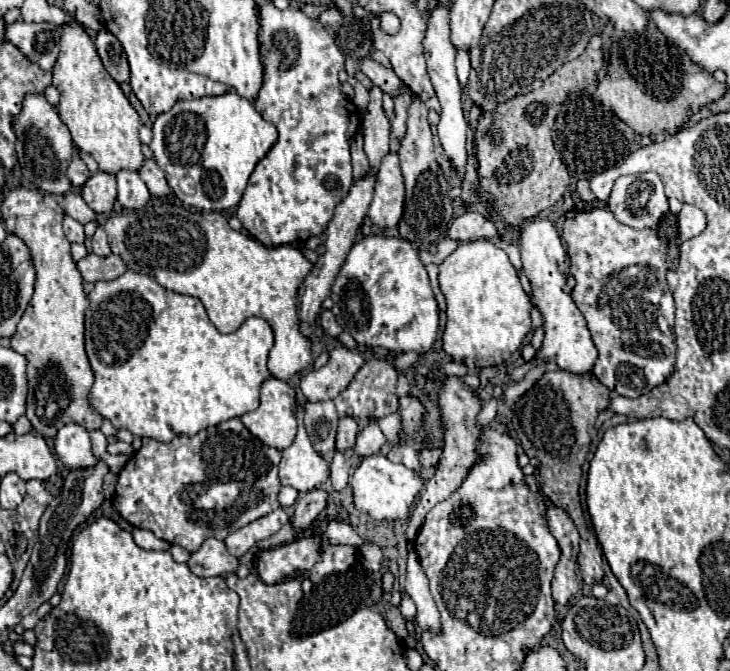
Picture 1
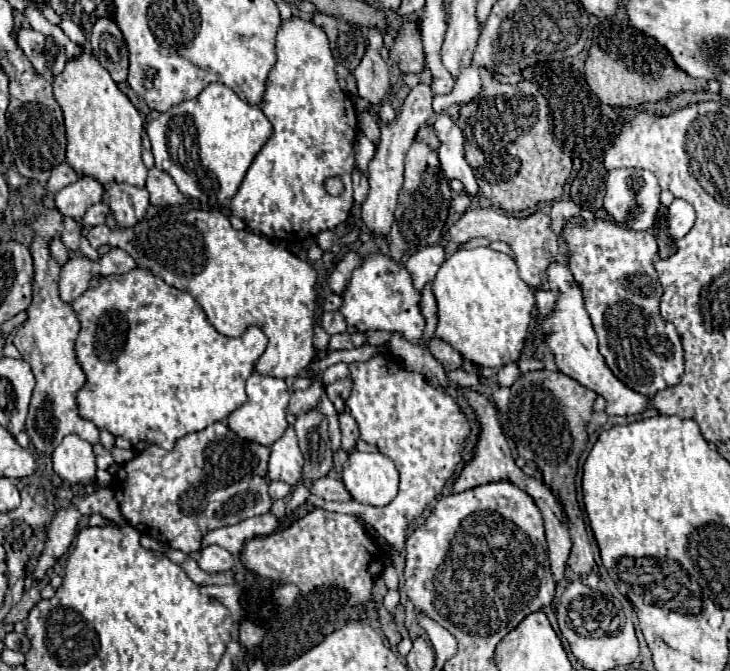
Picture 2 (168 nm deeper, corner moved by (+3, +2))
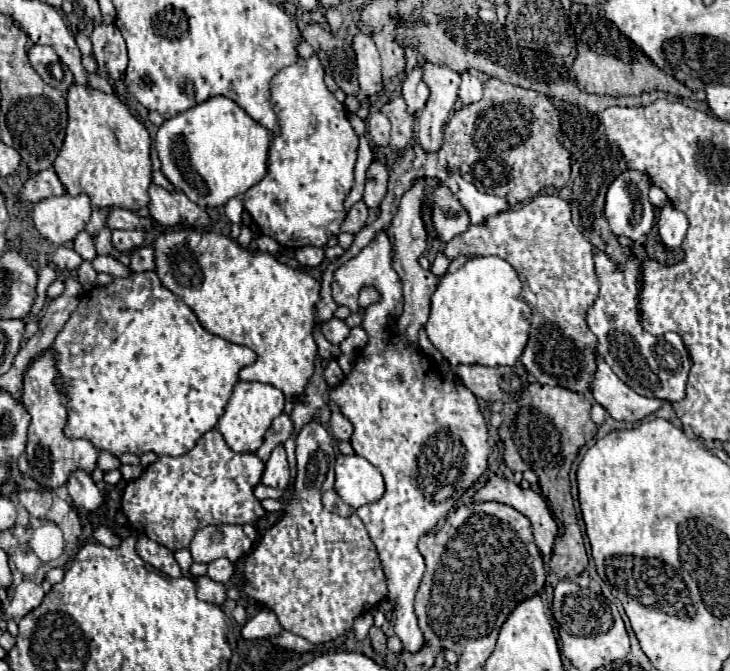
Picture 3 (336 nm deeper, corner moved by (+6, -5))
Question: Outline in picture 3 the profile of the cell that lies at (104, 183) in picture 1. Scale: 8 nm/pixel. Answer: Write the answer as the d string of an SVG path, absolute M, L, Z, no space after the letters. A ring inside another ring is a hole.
M86 194L52 196L34 206L32 220L36 230L54 246L70 244L90 220L92 206Z

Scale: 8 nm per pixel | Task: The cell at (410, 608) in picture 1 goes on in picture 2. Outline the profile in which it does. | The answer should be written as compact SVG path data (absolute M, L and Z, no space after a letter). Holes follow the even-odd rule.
M390 564L387 565L382 573L382 578L390 590L397 590L399 587L399 579L395 568Z

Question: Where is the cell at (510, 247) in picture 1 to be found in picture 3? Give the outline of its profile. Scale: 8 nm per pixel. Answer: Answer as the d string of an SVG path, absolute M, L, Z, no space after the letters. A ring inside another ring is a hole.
M438 254L436 258L434 258L434 262L432 262L432 268L430 268L430 272L434 274L434 276L444 276L444 272L448 270L448 266L450 266L450 262L448 262L448 258L444 256L444 254Z

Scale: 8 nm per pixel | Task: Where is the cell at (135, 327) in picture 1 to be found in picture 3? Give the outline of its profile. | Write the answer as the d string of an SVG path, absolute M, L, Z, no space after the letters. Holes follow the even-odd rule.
M154 270L130 274L128 278L116 278L108 286L94 286L92 290L84 292L78 308L70 314L68 322L58 332L56 342L52 344L52 350L56 352L56 372L58 372L58 376L62 376L64 394L68 396L68 404L66 404L68 422L64 428L66 438L86 438L98 450L108 450L112 456L122 456L124 452L132 452L138 456L144 452L156 452L158 456L182 456L182 454L186 454L188 450L192 450L192 446L196 444L196 440L204 432L208 432L216 426L218 418L224 414L226 402L230 400L232 388L238 382L238 372L256 360L256 354L248 346L232 344L232 342L204 330L202 324L198 322L196 314L176 294L172 294L166 286L162 286L162 282L158 280Z

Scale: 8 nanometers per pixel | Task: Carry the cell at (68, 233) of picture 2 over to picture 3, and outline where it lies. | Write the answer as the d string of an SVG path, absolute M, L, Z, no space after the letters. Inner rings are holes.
M60 246L50 254L50 262L62 270L62 272L72 272L82 264L82 258L68 246Z

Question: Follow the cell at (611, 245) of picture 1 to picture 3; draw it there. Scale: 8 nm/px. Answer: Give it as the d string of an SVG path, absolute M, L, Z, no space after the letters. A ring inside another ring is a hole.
M596 252L594 262L596 262L598 278L600 278L600 296L594 302L594 306L588 310L588 326L598 336L598 354L614 370L614 374L638 394L648 396L648 398L662 398L668 402L680 402L686 396L686 380L688 380L692 362L678 334L666 332L662 338L656 338L644 332L640 324L640 316L638 316L638 260L630 260L624 266L618 266L604 252Z

